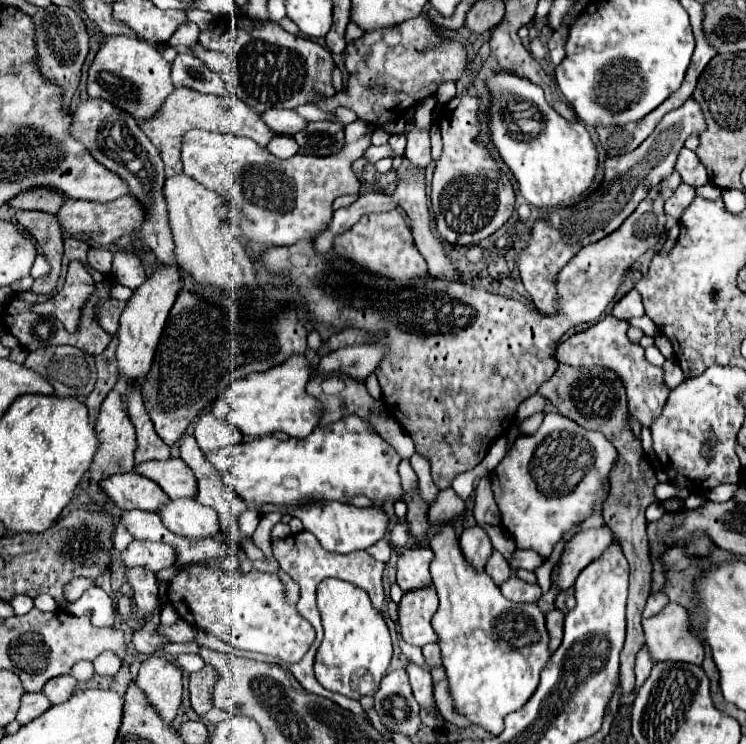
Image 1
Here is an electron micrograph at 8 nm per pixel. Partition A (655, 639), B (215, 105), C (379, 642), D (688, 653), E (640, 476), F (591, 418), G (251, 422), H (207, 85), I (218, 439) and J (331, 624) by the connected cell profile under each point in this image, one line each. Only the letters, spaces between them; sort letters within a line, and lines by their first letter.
A D
B
C J
E F
G
H
I

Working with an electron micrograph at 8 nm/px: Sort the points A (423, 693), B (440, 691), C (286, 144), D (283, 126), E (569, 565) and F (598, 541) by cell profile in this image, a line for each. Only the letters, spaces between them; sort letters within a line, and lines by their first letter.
A
B
C
D
E F

